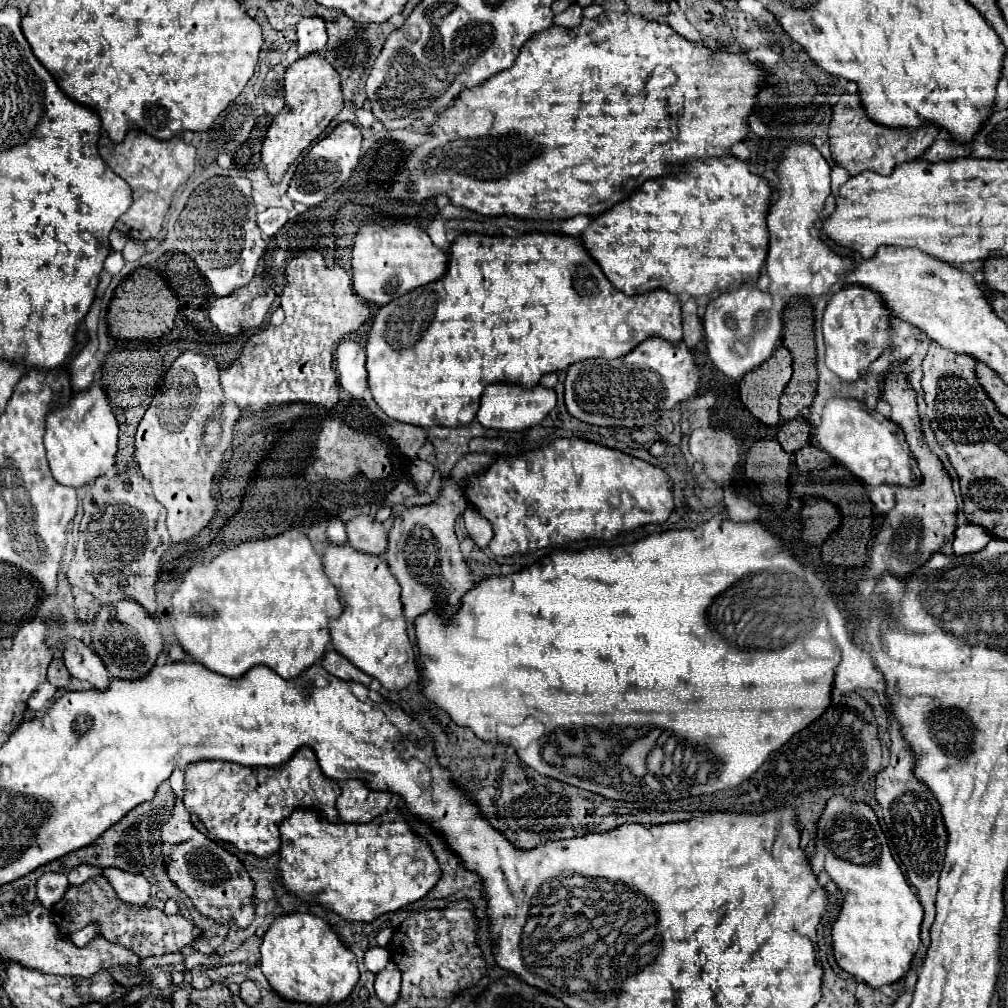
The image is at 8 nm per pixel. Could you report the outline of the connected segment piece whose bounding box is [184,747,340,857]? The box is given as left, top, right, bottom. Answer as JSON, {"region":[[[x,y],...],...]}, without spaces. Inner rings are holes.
{"region":[[[300,747],[290,761],[282,763],[280,767],[240,767],[236,763],[220,763],[220,761],[204,761],[204,763],[190,763],[186,767],[186,783],[184,783],[184,805],[190,813],[198,815],[204,827],[218,839],[232,843],[236,849],[244,853],[254,853],[256,857],[272,855],[280,849],[280,823],[292,815],[296,809],[316,809],[320,811],[330,823],[338,821],[336,811],[336,797],[340,795],[338,783],[326,779],[320,773],[316,755],[310,747]]]}

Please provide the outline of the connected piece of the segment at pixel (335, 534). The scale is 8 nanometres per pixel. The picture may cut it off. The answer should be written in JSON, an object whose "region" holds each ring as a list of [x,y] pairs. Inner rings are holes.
{"region":[[[332,519],[328,525],[328,537],[334,545],[346,545],[346,531],[344,531],[344,523],[340,519]]]}

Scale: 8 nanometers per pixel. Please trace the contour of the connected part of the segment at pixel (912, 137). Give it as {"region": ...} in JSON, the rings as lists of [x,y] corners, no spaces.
{"region":[[[844,93],[840,101],[834,105],[832,121],[830,121],[830,151],[836,165],[844,167],[850,175],[858,175],[862,171],[874,171],[880,175],[890,175],[894,167],[906,161],[920,159],[924,151],[934,143],[936,139],[936,127],[924,125],[918,129],[890,129],[884,125],[878,125],[868,119],[868,115],[862,111],[860,97]]]}

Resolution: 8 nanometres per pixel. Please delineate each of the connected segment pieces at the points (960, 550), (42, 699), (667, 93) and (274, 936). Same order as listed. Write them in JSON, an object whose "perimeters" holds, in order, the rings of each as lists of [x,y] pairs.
{"perimeters":[[[[966,523],[956,529],[956,539],[952,543],[952,549],[956,555],[976,553],[976,551],[982,551],[990,539],[992,537],[988,535],[988,531],[984,531],[984,527],[976,527],[972,523]]],[[[42,683],[42,685],[32,693],[32,697],[28,699],[28,709],[32,709],[32,711],[42,711],[42,709],[50,703],[50,699],[54,697],[56,691],[58,691],[58,689],[56,689],[54,685]]],[[[604,11],[596,19],[582,19],[582,23],[572,29],[554,25],[552,29],[540,31],[532,39],[528,39],[528,43],[524,43],[524,47],[520,49],[516,63],[508,71],[500,71],[492,75],[492,79],[486,79],[484,83],[472,89],[460,91],[460,95],[454,99],[454,105],[450,105],[444,113],[440,113],[436,123],[428,129],[432,139],[420,143],[404,159],[404,171],[396,173],[392,183],[388,183],[388,197],[400,199],[404,203],[422,203],[426,199],[446,195],[450,197],[452,205],[464,207],[484,217],[506,215],[532,221],[554,221],[554,219],[570,219],[574,215],[600,215],[602,211],[620,203],[628,193],[632,193],[632,189],[636,189],[644,181],[668,175],[670,165],[676,163],[684,165],[688,159],[726,155],[736,141],[742,141],[746,137],[748,125],[744,121],[748,119],[750,113],[754,113],[758,93],[756,81],[762,79],[762,75],[764,75],[762,69],[750,65],[744,51],[730,53],[726,51],[726,47],[708,49],[706,43],[704,45],[692,43],[674,33],[670,27],[634,13]]],[[[294,913],[276,917],[260,945],[260,969],[270,987],[286,1001],[324,1005],[340,1003],[350,997],[358,983],[358,965],[338,935],[320,917]]]]}

